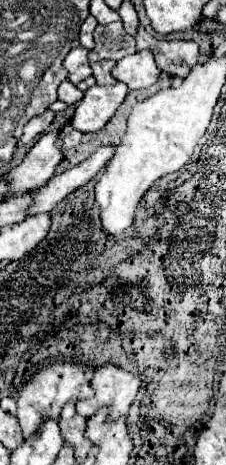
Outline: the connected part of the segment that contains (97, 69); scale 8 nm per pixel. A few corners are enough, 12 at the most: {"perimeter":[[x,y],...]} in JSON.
{"perimeter":[[114,61],[90,63],[98,85],[114,85],[110,77]]}

